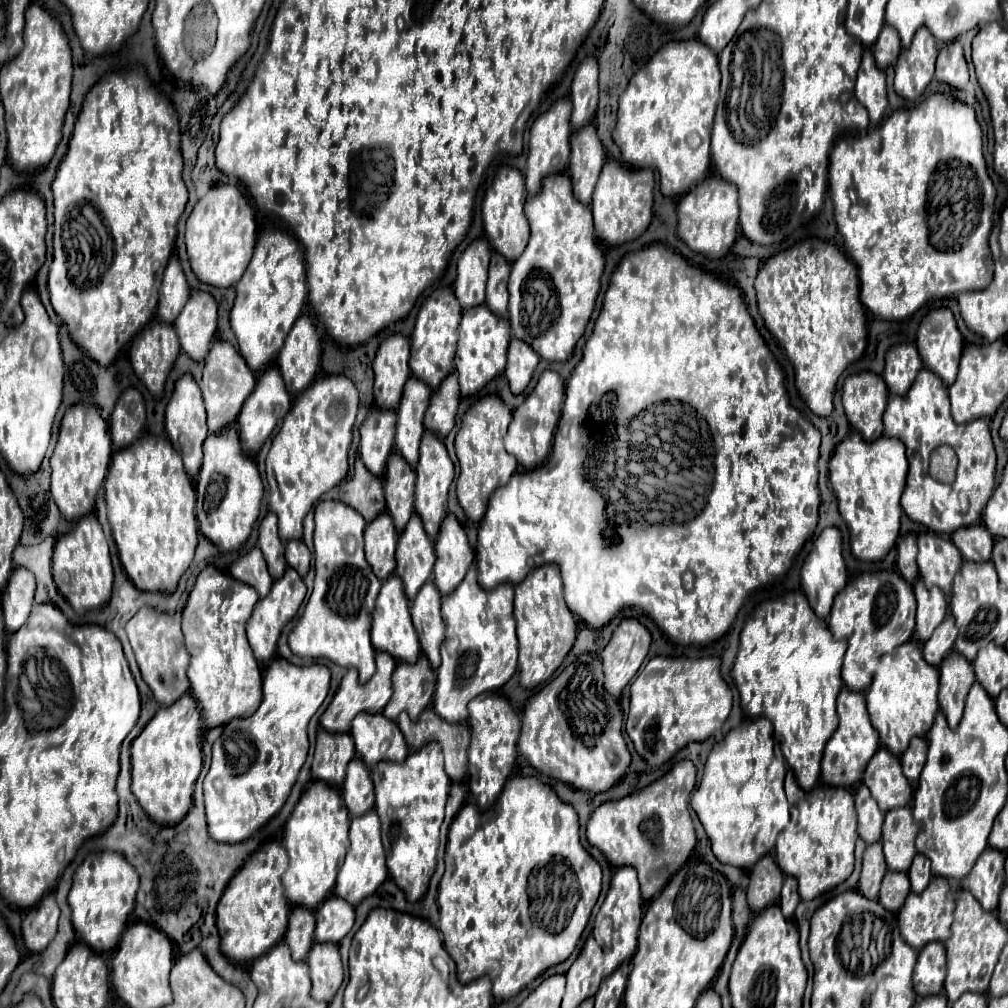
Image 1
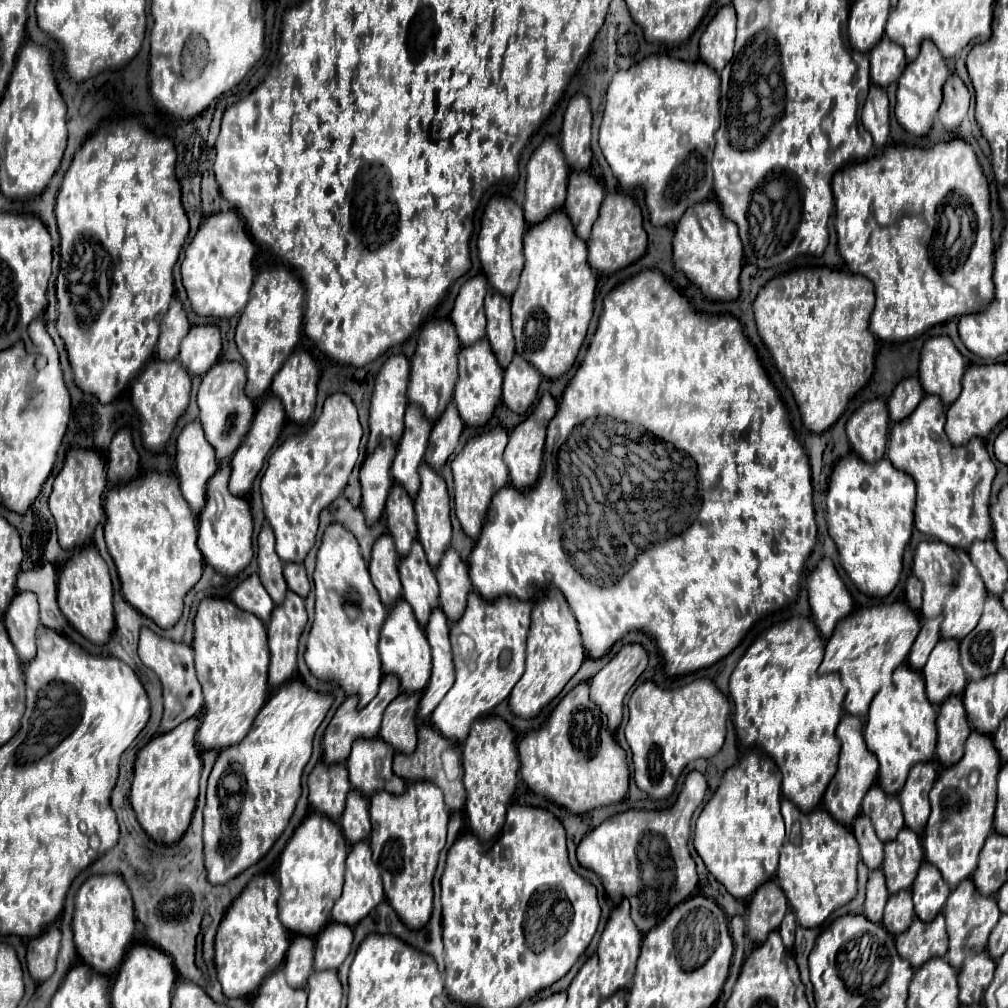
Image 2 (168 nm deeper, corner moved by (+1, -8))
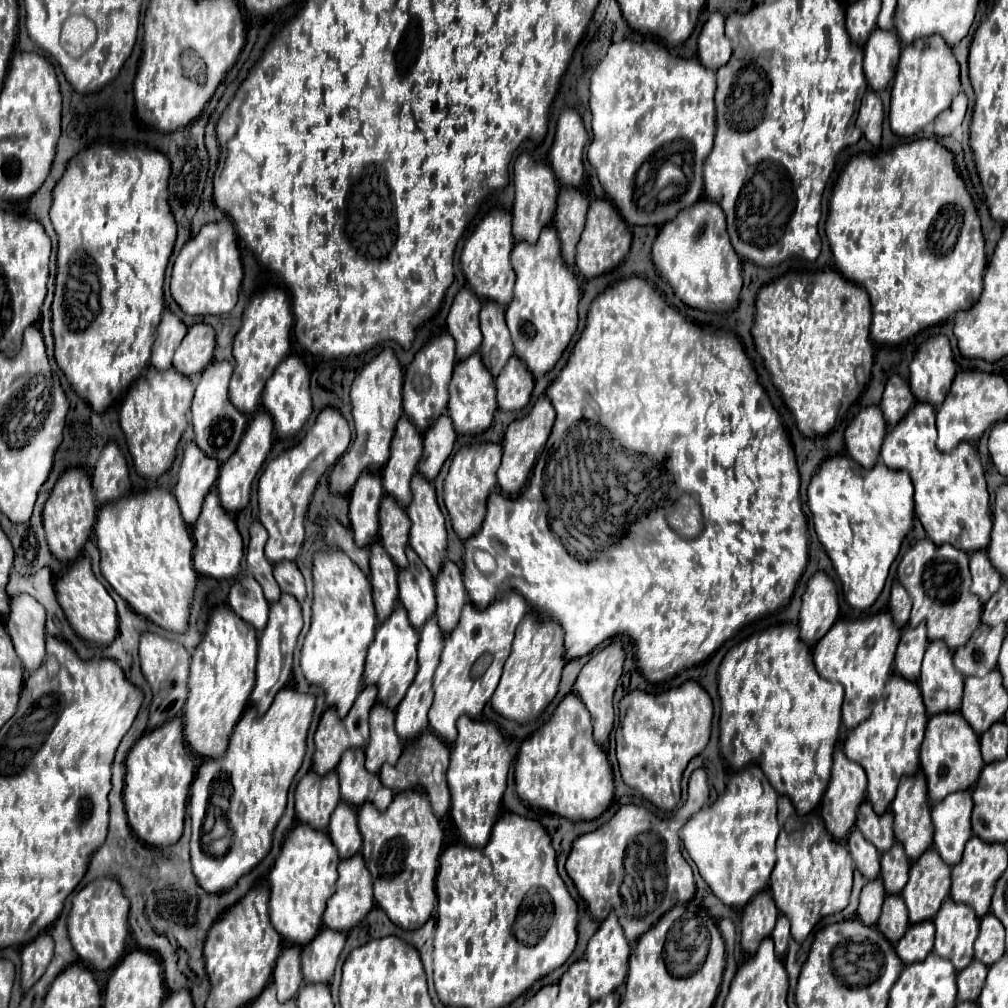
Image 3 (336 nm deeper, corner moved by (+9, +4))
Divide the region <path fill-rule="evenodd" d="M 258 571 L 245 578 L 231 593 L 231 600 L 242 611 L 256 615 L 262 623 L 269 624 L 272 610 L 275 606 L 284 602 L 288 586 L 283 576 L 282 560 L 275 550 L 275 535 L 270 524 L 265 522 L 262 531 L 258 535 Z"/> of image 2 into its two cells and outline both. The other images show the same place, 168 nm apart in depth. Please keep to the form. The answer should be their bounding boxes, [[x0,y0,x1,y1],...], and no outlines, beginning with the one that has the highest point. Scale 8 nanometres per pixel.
[[257,522,288,606],[230,573,275,625]]

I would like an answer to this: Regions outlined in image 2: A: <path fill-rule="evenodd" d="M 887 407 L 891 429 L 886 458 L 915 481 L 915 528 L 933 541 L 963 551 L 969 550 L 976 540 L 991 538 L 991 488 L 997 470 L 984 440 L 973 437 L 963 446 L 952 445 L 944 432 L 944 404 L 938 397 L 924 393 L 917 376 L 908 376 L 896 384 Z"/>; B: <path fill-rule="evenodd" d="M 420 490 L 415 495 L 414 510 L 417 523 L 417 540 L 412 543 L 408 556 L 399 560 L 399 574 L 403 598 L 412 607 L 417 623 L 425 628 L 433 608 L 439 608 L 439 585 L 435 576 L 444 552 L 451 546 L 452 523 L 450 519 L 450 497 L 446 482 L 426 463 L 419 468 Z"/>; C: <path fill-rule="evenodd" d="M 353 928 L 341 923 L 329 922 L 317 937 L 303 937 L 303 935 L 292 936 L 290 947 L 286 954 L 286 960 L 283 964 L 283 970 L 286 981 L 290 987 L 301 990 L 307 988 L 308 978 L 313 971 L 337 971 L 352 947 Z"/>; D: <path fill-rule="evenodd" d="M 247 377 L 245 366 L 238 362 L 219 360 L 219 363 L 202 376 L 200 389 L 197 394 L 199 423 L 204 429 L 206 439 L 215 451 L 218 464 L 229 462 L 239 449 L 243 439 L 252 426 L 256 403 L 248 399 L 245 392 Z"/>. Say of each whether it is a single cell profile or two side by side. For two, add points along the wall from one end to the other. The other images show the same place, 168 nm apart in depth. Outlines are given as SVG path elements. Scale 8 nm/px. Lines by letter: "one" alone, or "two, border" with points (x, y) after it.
A: two, border (924, 393), (918, 404), (904, 420), (891, 422)
B: two, border (416, 540), (422, 547), (427, 562), (434, 570)
C: two, border (315, 938), (312, 956), (312, 968), (314, 970)
D: one

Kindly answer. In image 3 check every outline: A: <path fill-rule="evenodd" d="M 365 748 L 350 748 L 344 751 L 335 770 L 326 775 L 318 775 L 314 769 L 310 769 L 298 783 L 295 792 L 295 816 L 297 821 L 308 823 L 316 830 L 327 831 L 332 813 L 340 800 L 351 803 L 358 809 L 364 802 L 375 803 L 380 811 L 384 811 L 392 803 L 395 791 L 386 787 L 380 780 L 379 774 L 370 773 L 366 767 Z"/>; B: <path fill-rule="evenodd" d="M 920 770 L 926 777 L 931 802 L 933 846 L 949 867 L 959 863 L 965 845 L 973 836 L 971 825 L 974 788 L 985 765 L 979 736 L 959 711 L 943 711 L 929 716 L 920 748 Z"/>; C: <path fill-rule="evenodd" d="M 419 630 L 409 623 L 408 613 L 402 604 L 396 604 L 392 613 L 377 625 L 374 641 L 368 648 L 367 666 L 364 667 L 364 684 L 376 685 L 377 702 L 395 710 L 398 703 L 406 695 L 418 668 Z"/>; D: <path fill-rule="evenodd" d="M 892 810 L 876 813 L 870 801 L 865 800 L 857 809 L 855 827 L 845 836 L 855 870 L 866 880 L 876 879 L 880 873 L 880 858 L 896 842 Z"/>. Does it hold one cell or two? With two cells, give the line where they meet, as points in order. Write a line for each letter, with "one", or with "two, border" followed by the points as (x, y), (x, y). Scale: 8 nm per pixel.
A: two, border (335, 770), (339, 779), (341, 799)
B: two, border (974, 786), (970, 785), (963, 789), (955, 790), (938, 802), (931, 804)
C: one
D: two, border (855, 826), (859, 828), (860, 832), (880, 854)

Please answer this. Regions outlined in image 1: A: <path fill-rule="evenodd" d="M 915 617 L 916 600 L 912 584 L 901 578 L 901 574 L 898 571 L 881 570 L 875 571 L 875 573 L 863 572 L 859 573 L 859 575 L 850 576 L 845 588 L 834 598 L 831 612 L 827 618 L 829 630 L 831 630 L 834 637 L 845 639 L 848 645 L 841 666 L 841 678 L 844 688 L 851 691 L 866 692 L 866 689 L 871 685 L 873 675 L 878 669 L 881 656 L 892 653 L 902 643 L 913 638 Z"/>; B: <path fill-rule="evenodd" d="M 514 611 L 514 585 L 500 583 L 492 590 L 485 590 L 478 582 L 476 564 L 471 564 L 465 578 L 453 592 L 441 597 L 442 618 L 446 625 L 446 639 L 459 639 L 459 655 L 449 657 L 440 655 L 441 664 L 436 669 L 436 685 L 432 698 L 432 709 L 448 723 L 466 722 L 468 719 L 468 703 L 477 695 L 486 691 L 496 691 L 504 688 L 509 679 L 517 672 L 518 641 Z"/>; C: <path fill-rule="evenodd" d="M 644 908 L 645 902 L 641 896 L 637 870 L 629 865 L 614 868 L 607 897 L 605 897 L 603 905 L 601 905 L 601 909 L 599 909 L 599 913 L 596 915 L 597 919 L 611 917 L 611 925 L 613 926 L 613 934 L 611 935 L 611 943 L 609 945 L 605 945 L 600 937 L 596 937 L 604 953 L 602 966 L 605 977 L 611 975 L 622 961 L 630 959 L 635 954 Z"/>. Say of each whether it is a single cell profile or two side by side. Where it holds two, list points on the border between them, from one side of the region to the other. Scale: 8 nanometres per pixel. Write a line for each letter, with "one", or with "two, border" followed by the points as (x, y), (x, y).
A: one
B: one
C: one

